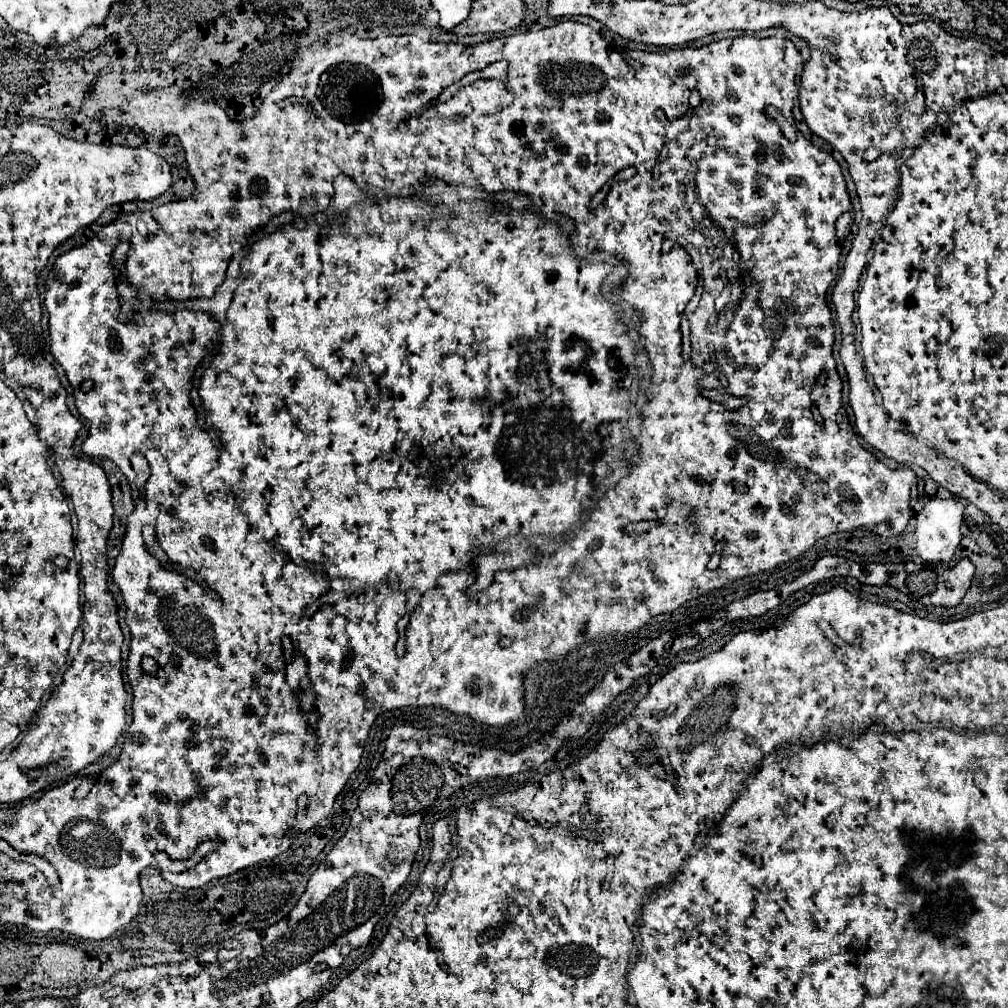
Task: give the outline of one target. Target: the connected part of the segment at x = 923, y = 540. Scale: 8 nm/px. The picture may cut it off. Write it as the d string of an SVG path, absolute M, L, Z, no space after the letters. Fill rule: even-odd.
M932 499L916 515L916 553L926 563L946 563L954 559L962 533L962 503L954 499Z

